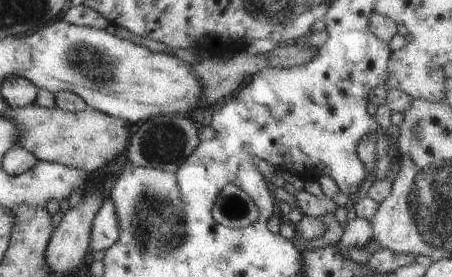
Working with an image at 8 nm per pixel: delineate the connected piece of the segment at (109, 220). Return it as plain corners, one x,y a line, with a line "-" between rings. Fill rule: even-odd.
108,199
103,201
91,223
89,251
104,251
109,248
118,235
114,206

